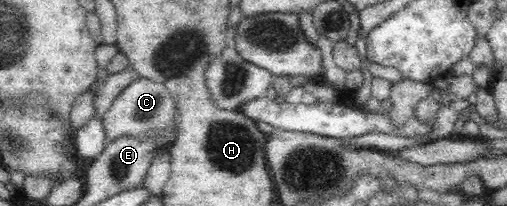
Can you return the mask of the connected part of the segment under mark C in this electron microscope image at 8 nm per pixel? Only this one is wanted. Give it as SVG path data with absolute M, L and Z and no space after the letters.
M143 76L137 78L129 84L112 100L112 104L105 112L103 119L106 125L106 132L108 140L112 136L118 134L140 134L146 132L150 128L168 124L172 120L174 114L174 107L172 107L172 95L170 91L159 82L151 78L144 78Z

